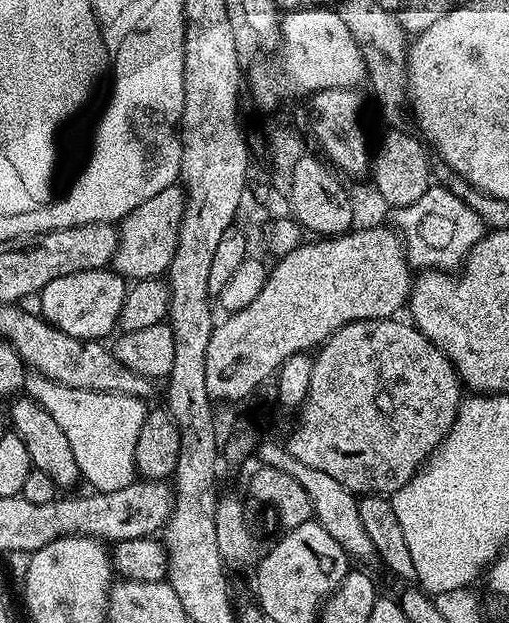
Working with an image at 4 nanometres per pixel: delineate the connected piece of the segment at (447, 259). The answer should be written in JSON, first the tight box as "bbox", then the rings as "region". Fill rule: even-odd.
{"bbox":[390,184,487,271],"region":[[[432,184],[416,203],[396,206],[391,211],[390,224],[403,240],[409,265],[417,269],[453,271],[466,262],[471,249],[485,236],[487,226],[469,204],[438,185]]]}

